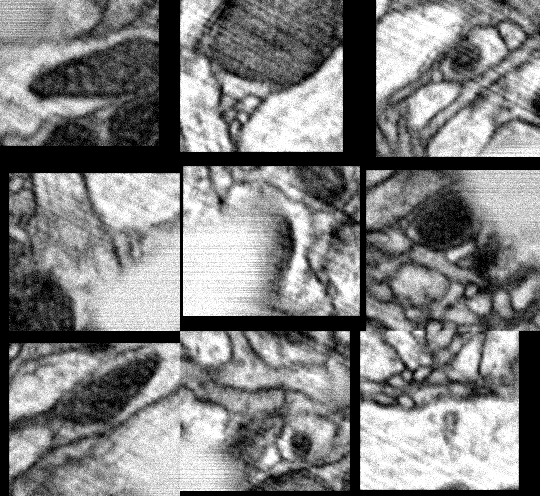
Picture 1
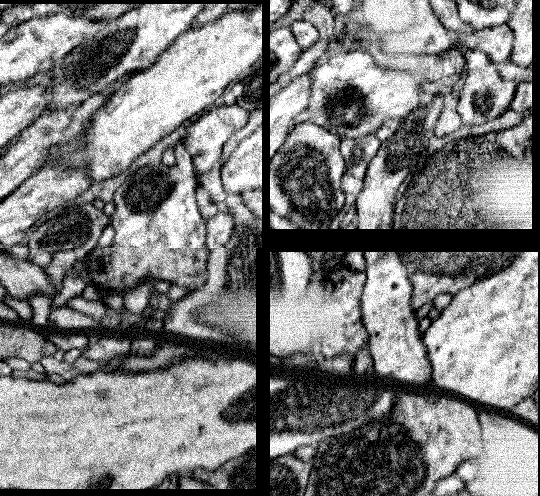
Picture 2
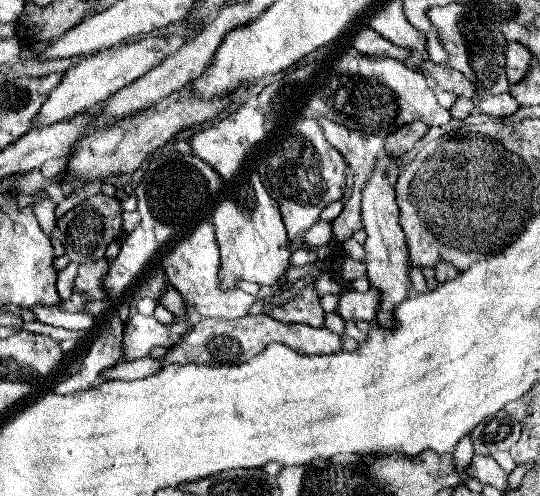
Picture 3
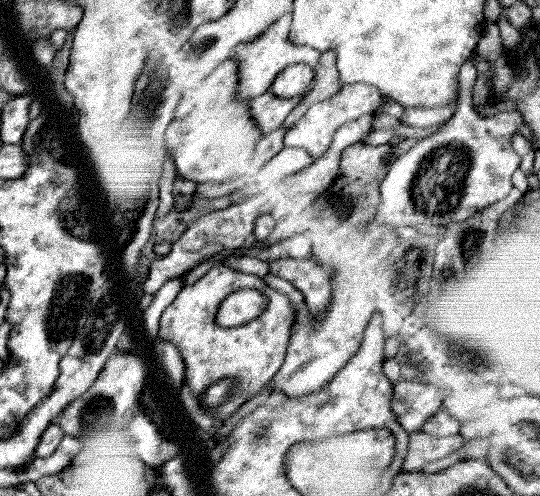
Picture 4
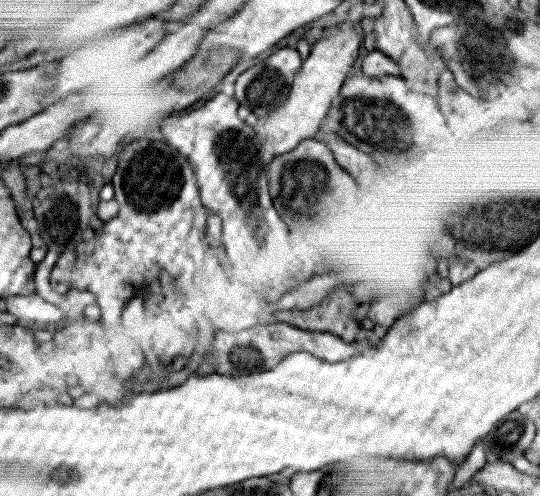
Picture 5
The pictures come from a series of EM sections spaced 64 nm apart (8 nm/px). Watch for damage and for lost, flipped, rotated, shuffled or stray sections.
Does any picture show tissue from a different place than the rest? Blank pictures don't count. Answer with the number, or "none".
4

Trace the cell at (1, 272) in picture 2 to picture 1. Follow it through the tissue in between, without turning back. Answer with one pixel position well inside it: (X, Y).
(415, 286)

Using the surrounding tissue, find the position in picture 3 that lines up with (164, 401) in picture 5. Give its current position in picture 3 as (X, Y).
(139, 390)

